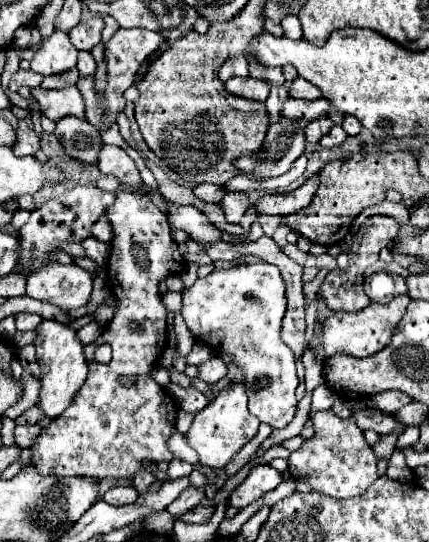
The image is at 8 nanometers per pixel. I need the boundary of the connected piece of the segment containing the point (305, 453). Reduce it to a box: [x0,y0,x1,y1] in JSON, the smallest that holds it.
[288,411,380,499]

